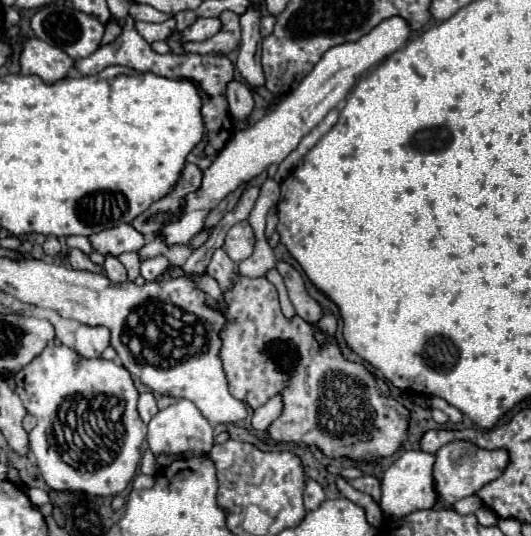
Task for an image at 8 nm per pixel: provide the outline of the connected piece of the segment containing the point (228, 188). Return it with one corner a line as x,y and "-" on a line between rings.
393,16
389,20
383,20
377,28
373,28
369,34
365,34
357,42
347,42
341,46
335,46
323,54
323,58
315,64
315,68
301,80
299,88
291,92
291,96
283,98
275,110
271,110
267,116
263,116
257,124
251,128
235,132
235,136
227,142
227,146
217,154
215,162
203,172
203,184
195,194
187,196
187,204
183,208
183,216
161,228
161,234
165,236
167,244
185,244
189,242
201,228
207,212
223,200
229,192
237,190
241,182
249,182
255,176
259,176
267,166
281,164
301,142
301,138
315,128
331,108
339,106
351,88
355,86
357,78
369,70
373,64
383,60
385,56
397,52
405,46
411,32
403,18

